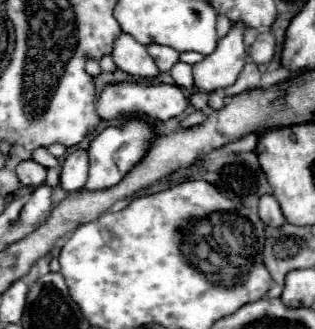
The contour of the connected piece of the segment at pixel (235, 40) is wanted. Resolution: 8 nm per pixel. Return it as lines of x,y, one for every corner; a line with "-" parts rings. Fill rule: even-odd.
235,22
231,26
231,30
227,32
227,36
223,36
217,44
217,50
209,56
205,56
199,64
193,64
193,78
195,78
195,86
203,92
213,92
213,90
219,90
219,88
227,88
231,86
239,72
243,70
245,62
247,62
247,48
243,44
243,32
245,32
245,26
243,22

